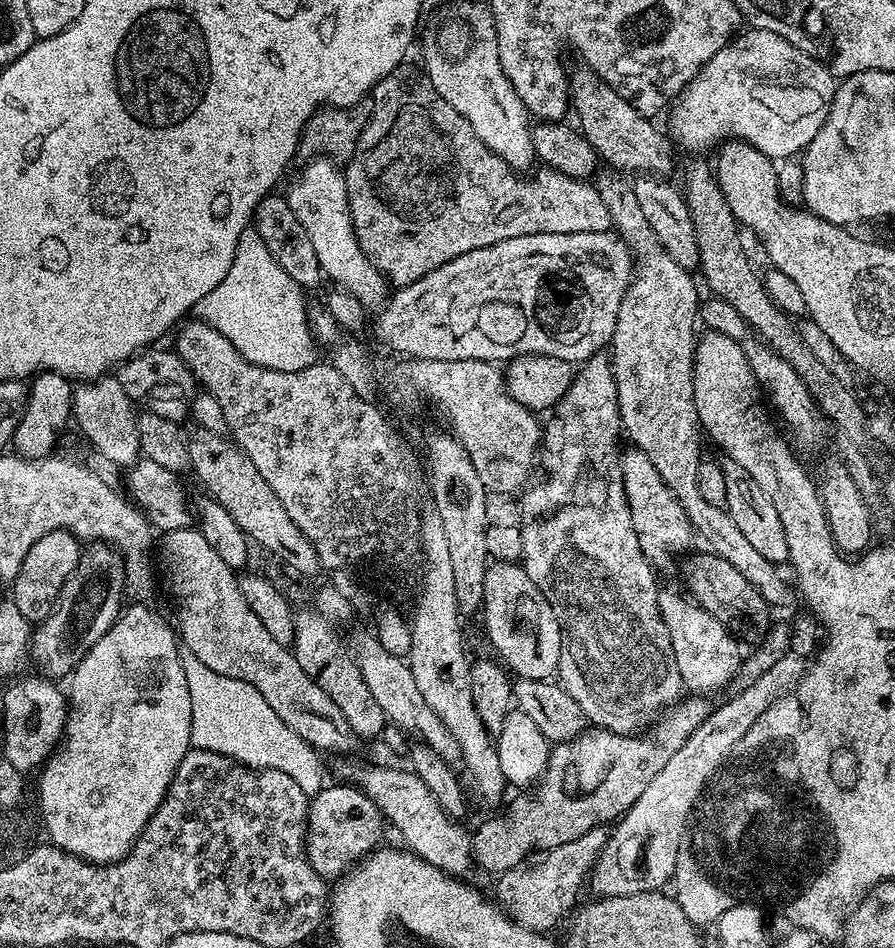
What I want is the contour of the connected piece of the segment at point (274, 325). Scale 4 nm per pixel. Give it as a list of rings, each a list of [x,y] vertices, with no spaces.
[[[249,226],[240,235],[238,250],[234,254],[230,270],[226,270],[226,278],[222,278],[222,282],[218,282],[218,286],[214,286],[214,290],[210,290],[206,298],[197,302],[194,312],[199,319],[214,326],[218,334],[230,338],[234,350],[238,350],[238,354],[246,357],[249,363],[279,372],[301,372],[318,360],[318,345],[308,328],[308,308],[304,304],[303,295],[305,293],[301,287],[291,280],[290,275],[275,260],[274,254],[267,249],[255,227]]]

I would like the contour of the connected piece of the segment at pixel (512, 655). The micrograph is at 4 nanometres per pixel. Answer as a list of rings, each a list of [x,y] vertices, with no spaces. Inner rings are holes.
[[[495,561],[491,563],[486,569],[484,574],[484,582],[483,582],[483,602],[481,604],[482,607],[482,617],[484,616],[484,628],[486,630],[486,634],[489,640],[492,642],[496,653],[499,656],[499,659],[507,666],[508,670],[516,675],[519,679],[524,680],[547,680],[549,681],[558,671],[560,667],[561,660],[561,628],[560,623],[557,620],[557,615],[554,614],[553,608],[550,606],[548,602],[545,600],[545,596],[542,594],[540,590],[538,590],[537,586],[534,582],[531,581],[530,576],[526,574],[523,565],[513,561]],[[544,650],[546,650],[546,656],[548,656],[548,652],[552,654],[552,652],[556,652],[556,656],[554,656],[554,664],[552,666],[548,666],[548,668],[544,668]]]

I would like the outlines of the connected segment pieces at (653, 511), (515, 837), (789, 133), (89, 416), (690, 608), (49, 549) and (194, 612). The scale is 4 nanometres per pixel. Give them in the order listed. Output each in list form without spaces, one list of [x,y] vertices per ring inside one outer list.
[[[635,446],[629,447],[622,458],[620,466],[621,480],[626,490],[632,488],[632,482],[636,480],[636,496],[634,492],[634,511],[631,517],[634,521],[635,533],[638,534],[639,546],[649,563],[655,567],[668,565],[674,554],[681,555],[694,541],[692,524],[686,518],[681,504],[673,496],[665,482],[662,481],[658,470],[655,470],[653,462],[647,458],[644,451]]]
[[[693,697],[692,704],[686,700],[673,705],[670,711],[661,713],[651,725],[652,733],[624,735],[614,733],[609,729],[595,726],[585,727],[573,740],[560,742],[548,753],[548,765],[544,767],[539,780],[531,790],[525,791],[525,796],[520,796],[508,808],[504,817],[496,817],[488,820],[480,829],[473,831],[472,835],[472,859],[479,867],[486,870],[498,870],[506,868],[509,864],[515,864],[523,855],[535,853],[535,848],[549,850],[562,846],[563,843],[573,842],[581,838],[592,828],[611,825],[620,820],[628,808],[634,806],[646,786],[657,777],[670,756],[687,741],[688,738],[706,720],[710,713],[710,705],[705,697]]]
[[[749,27],[733,36],[726,46],[722,46],[722,50],[718,50],[718,54],[714,54],[714,58],[710,58],[710,62],[706,62],[706,66],[702,66],[702,70],[688,83],[687,88],[680,93],[667,113],[668,124],[672,127],[671,139],[679,147],[681,144],[684,148],[693,148],[696,151],[693,153],[704,154],[707,148],[715,149],[734,139],[742,140],[754,146],[762,154],[773,158],[785,158],[803,153],[814,138],[814,134],[822,130],[830,114],[837,81],[815,56],[807,56],[803,52],[800,55],[800,100],[796,100],[796,96],[792,96],[793,71],[786,70],[788,80],[780,80],[782,70],[772,68],[772,64],[744,64],[744,60],[736,60],[736,52],[764,52],[764,44],[760,44],[760,40],[776,40],[776,37],[778,34],[770,30]]]
[[[101,378],[81,383],[72,394],[72,414],[74,424],[80,427],[81,434],[98,453],[106,455],[112,462],[121,466],[136,463],[140,456],[136,425],[138,412],[126,390],[122,390],[122,386],[115,378]]]
[[[666,590],[660,592],[660,613],[666,622],[666,630],[670,630],[674,656],[687,680],[687,691],[706,696],[708,692],[716,692],[735,679],[743,662],[744,649],[730,636],[732,634],[727,625],[706,614],[685,595]]]
[[[68,530],[48,532],[28,550],[20,572],[12,581],[10,596],[29,622],[37,624],[49,616],[59,600],[65,582],[77,568],[81,555],[82,546],[79,538]]]
[[[189,526],[182,530],[170,530],[163,533],[164,539],[164,564],[168,567],[168,580],[172,583],[172,596],[176,599],[176,616],[180,619],[178,624],[178,636],[183,647],[189,648],[198,658],[198,662],[206,662],[210,670],[218,674],[226,674],[229,678],[242,678],[256,684],[264,696],[271,701],[272,709],[275,709],[278,718],[286,722],[286,726],[298,724],[300,714],[314,714],[316,718],[326,720],[328,724],[333,724],[340,728],[345,727],[344,718],[338,706],[330,702],[326,690],[306,674],[302,666],[298,666],[298,658],[291,647],[284,647],[274,642],[273,636],[262,626],[248,602],[242,596],[239,589],[237,573],[214,551],[214,546],[206,542],[206,538],[201,534],[199,527]]]

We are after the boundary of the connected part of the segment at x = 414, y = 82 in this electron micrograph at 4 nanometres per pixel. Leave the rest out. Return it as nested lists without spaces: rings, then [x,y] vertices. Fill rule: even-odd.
[[[401,66],[396,68],[390,74],[386,74],[386,78],[381,80],[372,87],[370,99],[372,102],[372,117],[368,123],[364,125],[360,141],[356,143],[354,154],[346,161],[346,167],[343,169],[344,181],[346,182],[346,190],[348,191],[348,201],[350,202],[350,218],[354,226],[354,234],[358,235],[358,226],[362,220],[362,212],[366,216],[366,212],[374,212],[374,216],[382,214],[380,208],[386,208],[386,214],[392,216],[394,220],[402,218],[408,220],[404,216],[410,216],[406,208],[430,208],[430,224],[428,228],[424,228],[424,224],[420,222],[420,228],[416,226],[416,230],[410,226],[406,226],[402,220],[400,224],[400,232],[404,232],[406,236],[410,236],[408,246],[410,248],[392,248],[392,262],[396,262],[398,266],[404,266],[402,274],[394,274],[391,283],[396,286],[403,286],[415,282],[416,279],[422,278],[430,273],[436,267],[442,266],[444,263],[450,262],[451,259],[458,258],[460,254],[466,254],[470,250],[479,250],[486,246],[494,246],[495,243],[503,242],[508,238],[518,238],[519,235],[530,234],[570,234],[568,228],[572,228],[572,224],[584,224],[584,220],[572,220],[572,216],[568,216],[568,212],[572,212],[572,208],[576,208],[576,204],[572,204],[572,200],[576,200],[576,196],[560,196],[560,184],[564,184],[566,174],[556,172],[547,166],[541,167],[540,173],[533,180],[520,180],[521,173],[509,166],[502,158],[498,158],[498,154],[494,154],[494,150],[490,150],[490,146],[486,146],[486,142],[482,142],[482,138],[478,138],[478,134],[474,134],[474,126],[470,126],[470,122],[466,122],[466,118],[462,118],[462,114],[458,114],[458,110],[448,110],[442,102],[438,102],[438,90],[430,88],[434,86],[434,82],[430,82],[428,73],[423,67],[408,68],[409,66]]]

